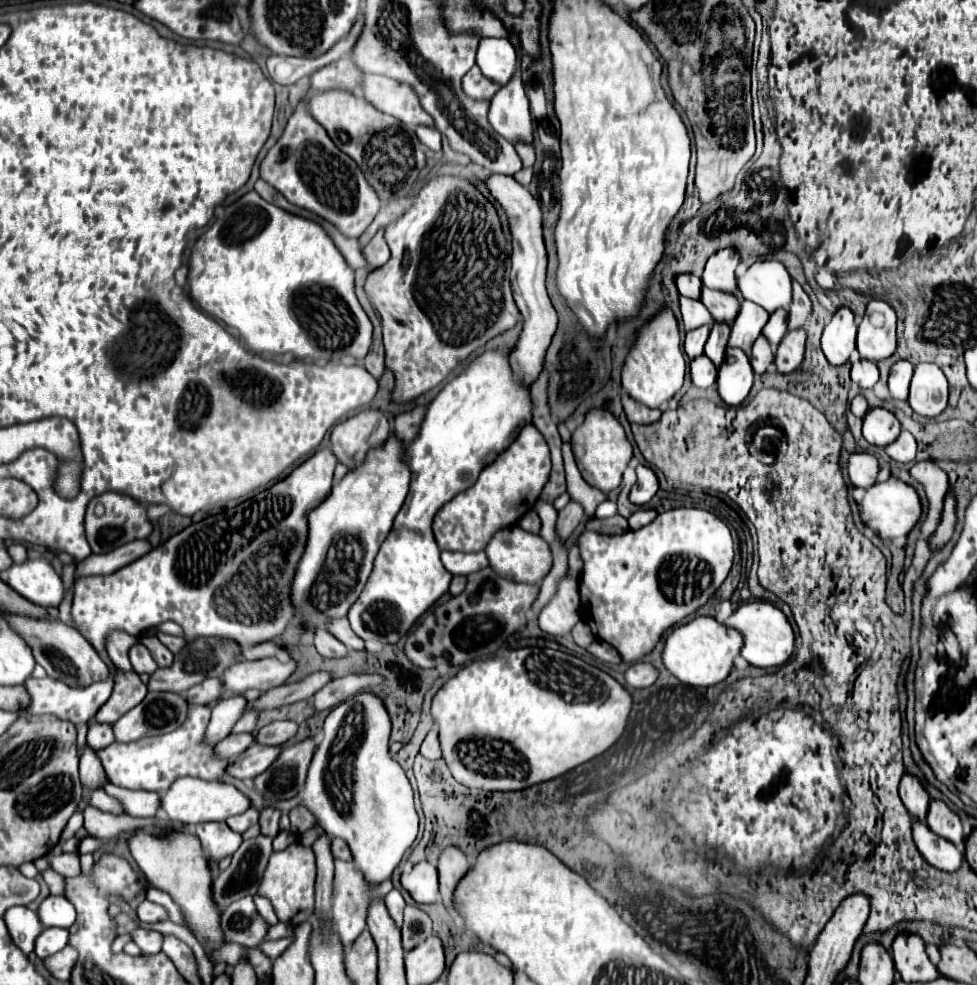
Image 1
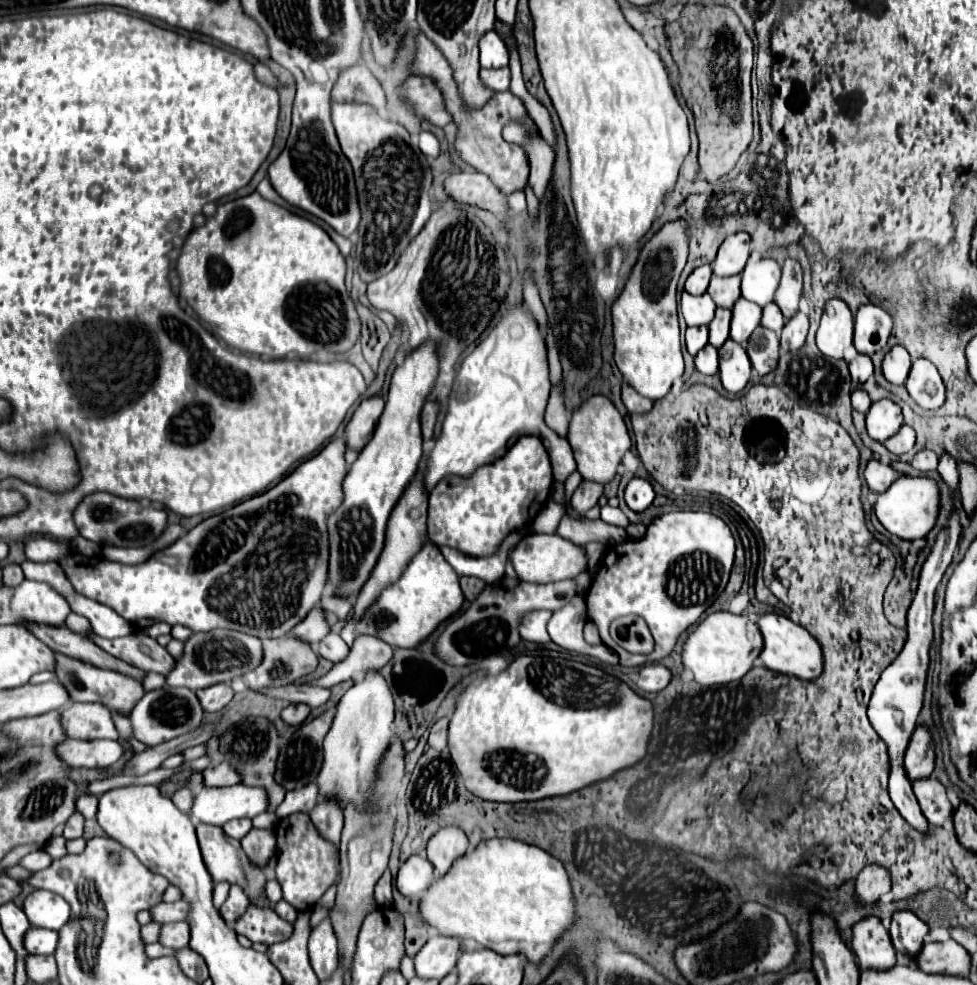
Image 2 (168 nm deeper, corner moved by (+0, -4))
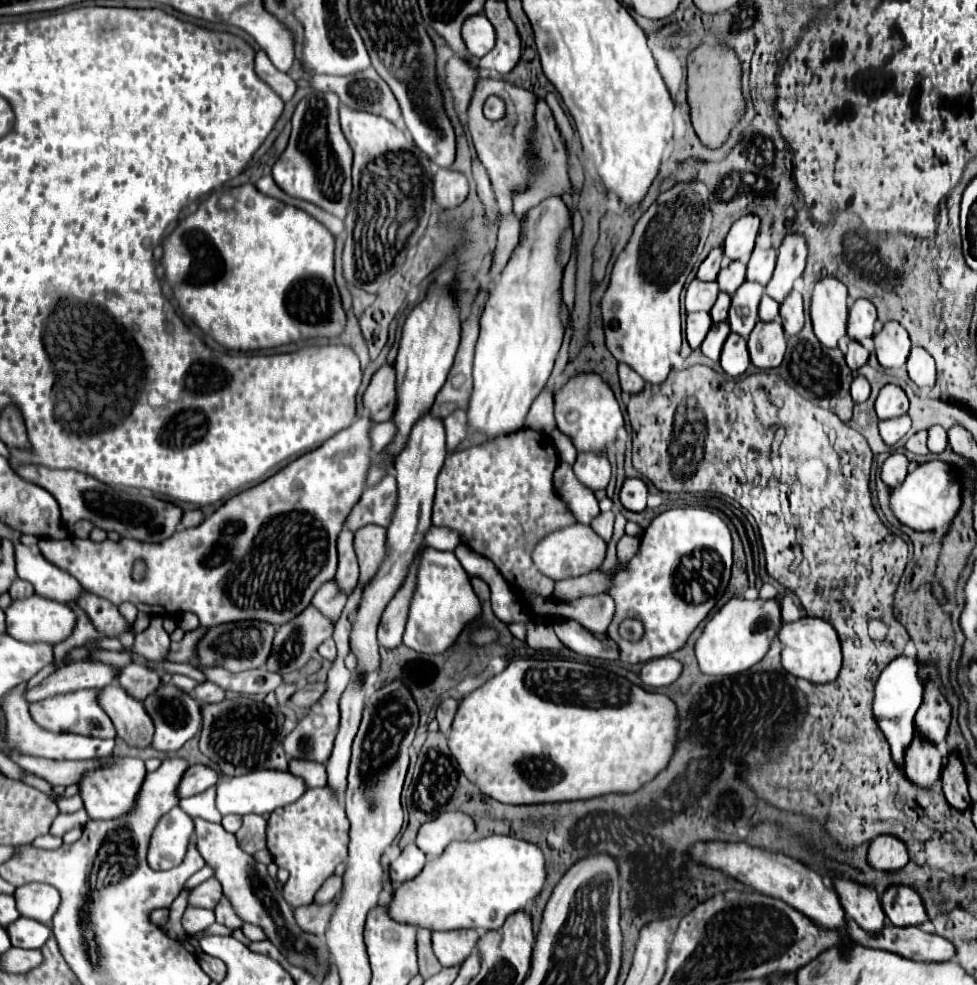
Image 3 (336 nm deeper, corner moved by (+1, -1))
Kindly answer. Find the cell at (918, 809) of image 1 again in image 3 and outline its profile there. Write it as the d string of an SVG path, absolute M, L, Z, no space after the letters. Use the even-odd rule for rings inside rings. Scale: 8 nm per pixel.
M928 689L924 693L924 703L916 713L916 731L928 743L938 745L946 739L950 725L950 705L940 691Z

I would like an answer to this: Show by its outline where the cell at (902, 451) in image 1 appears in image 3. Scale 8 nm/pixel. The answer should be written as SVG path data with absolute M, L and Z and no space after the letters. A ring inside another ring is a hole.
M902 415L900 419L890 419L890 421L880 421L880 435L884 439L886 445L894 445L898 443L908 431L910 431L910 417L908 415Z

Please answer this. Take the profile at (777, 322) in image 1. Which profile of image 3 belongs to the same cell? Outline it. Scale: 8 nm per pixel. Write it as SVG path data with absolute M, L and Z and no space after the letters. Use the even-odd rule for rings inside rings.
M764 295L760 301L760 319L762 321L776 321L778 319L778 307L780 305L772 297Z

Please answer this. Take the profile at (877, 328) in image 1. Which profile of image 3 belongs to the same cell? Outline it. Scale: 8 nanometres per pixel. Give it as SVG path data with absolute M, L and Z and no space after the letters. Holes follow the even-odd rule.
M858 299L848 313L848 337L854 341L872 339L876 319L876 307L868 299Z

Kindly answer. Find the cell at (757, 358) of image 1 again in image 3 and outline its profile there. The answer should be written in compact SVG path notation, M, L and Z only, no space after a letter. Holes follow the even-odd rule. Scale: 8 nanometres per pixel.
M780 319L772 323L758 321L748 339L750 359L758 369L774 369L782 363L786 351L786 339Z

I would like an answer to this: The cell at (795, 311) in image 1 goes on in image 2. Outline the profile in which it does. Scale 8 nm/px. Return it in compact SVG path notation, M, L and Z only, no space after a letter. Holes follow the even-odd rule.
M787 258L781 264L781 282L775 292L775 304L783 312L785 318L793 316L799 310L801 298L801 264L793 258Z

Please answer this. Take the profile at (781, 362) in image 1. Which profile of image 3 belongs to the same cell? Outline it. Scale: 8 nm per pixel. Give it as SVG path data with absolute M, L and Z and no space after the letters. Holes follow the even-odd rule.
M792 291L784 299L784 305L780 305L780 317L782 317L784 333L788 337L800 333L800 329L804 327L804 307L802 307L802 295L798 291Z

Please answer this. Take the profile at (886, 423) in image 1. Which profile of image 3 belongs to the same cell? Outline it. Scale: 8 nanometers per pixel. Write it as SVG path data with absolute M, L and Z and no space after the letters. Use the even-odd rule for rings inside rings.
M886 385L876 399L876 415L878 419L894 419L906 415L908 397L898 385Z

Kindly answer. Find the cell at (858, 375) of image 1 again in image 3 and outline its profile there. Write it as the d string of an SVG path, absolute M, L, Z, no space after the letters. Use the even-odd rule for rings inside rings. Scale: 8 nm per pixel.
M850 341L850 343L848 343L848 353L846 353L846 363L848 363L848 367L850 367L852 371L858 371L862 365L866 365L868 355L870 355L870 353L868 353L860 343Z

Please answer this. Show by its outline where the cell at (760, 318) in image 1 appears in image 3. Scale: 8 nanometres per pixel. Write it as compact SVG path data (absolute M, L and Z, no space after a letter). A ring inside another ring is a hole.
M744 281L738 287L738 291L732 295L732 305L730 305L730 317L728 317L730 331L748 339L750 331L758 323L758 305L762 293L764 287L758 283Z

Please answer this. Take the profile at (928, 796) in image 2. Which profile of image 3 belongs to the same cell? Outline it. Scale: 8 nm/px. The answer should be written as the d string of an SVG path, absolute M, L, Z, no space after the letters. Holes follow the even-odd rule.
M914 733L914 741L906 751L904 757L906 765L906 777L920 789L932 789L942 775L940 767L940 753L934 745L928 745L928 741L920 739L918 733Z

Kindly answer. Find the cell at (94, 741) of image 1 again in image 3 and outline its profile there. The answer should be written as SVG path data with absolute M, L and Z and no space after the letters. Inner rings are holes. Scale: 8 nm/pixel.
M84 689L68 695L56 695L40 703L30 705L30 713L34 721L56 733L78 733L78 735L90 735L90 737L100 737L100 739L112 739L116 737L116 727L112 725L110 717L102 711L102 707L96 701L96 689Z

